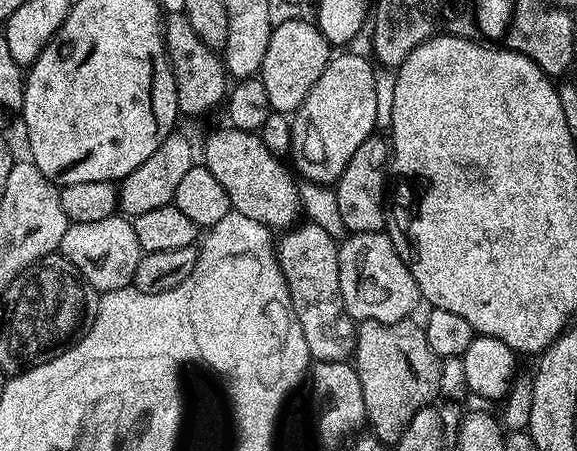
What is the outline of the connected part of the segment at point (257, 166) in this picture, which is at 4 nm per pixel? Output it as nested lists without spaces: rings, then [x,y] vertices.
[[[225,128],[214,130],[205,139],[202,163],[210,171],[210,175],[214,175],[214,179],[218,179],[222,187],[226,187],[226,195],[230,195],[233,210],[273,231],[293,228],[301,220],[302,208],[300,186],[289,166],[284,166],[280,162],[281,158],[266,147],[259,132]]]

